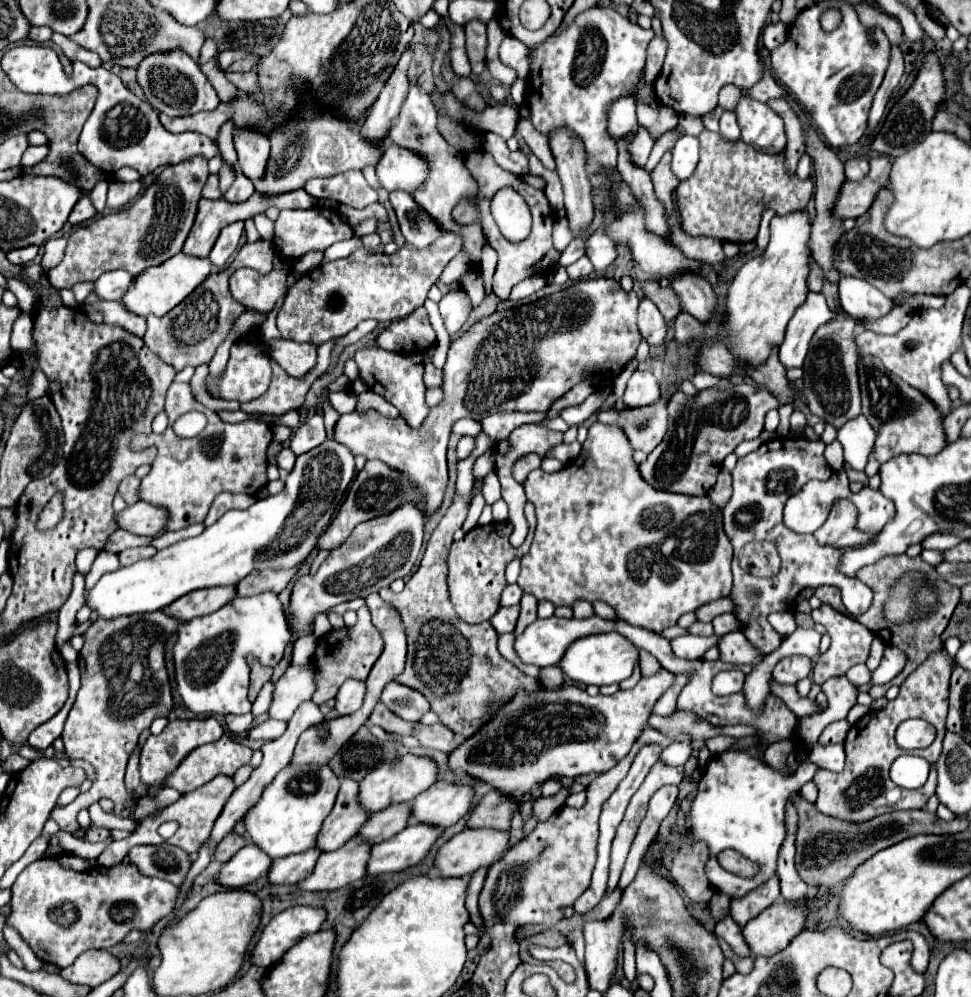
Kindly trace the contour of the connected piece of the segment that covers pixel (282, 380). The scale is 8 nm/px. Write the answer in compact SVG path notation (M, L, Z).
M328 341L318 347L316 367L302 377L290 377L282 367L278 367L278 363L274 359L270 359L274 375L272 375L270 389L260 399L252 401L252 403L258 403L256 413L288 413L292 409L300 409L312 383L330 365L330 353L332 353L334 343L336 341Z

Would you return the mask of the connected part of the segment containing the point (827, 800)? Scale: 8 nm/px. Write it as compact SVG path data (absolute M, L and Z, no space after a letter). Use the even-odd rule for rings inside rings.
M944 649L930 653L930 657L910 673L910 677L902 683L900 693L894 701L890 701L880 711L870 711L858 723L854 723L844 741L846 749L846 767L840 773L818 769L814 775L814 785L818 787L816 809L824 815L834 815L848 821L866 821L878 813L896 811L896 809L922 809L926 801L936 791L936 761L942 753L942 737L946 735L944 721L948 713L948 685L952 673L952 657L946 655ZM906 719L924 719L932 723L938 731L936 741L928 749L914 749L912 755L924 757L930 763L930 777L920 789L900 789L888 777L890 765L896 757L900 757L900 747L894 741L896 727Z

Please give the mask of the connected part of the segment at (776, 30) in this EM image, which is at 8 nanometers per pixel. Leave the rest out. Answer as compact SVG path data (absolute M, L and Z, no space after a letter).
M778 23L778 25L768 25L762 33L762 39L764 39L764 47L768 51L776 49L778 45L782 45L782 41L786 41L786 33L788 33L788 27L784 23Z

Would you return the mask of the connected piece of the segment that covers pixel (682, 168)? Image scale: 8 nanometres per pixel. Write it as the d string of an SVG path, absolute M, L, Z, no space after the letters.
M682 135L672 153L672 171L676 173L678 179L686 179L694 173L696 165L698 165L698 151L700 151L700 143L698 143L698 137L692 137L692 135Z

